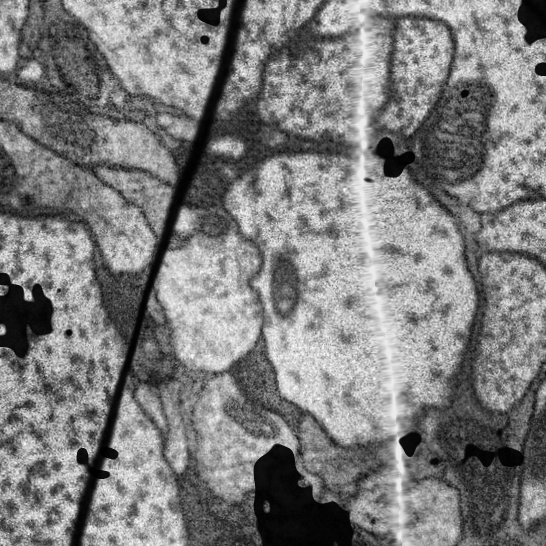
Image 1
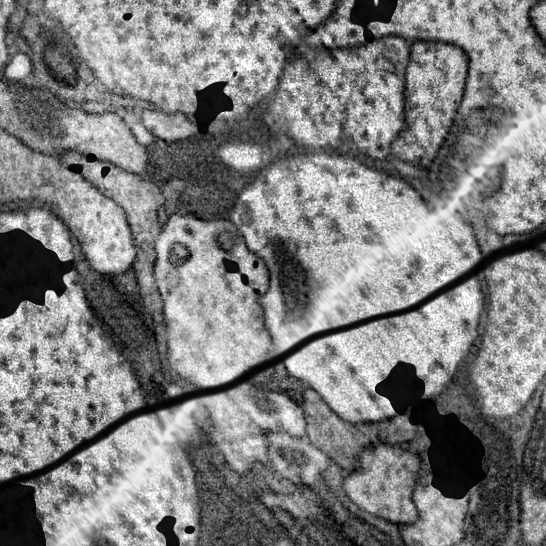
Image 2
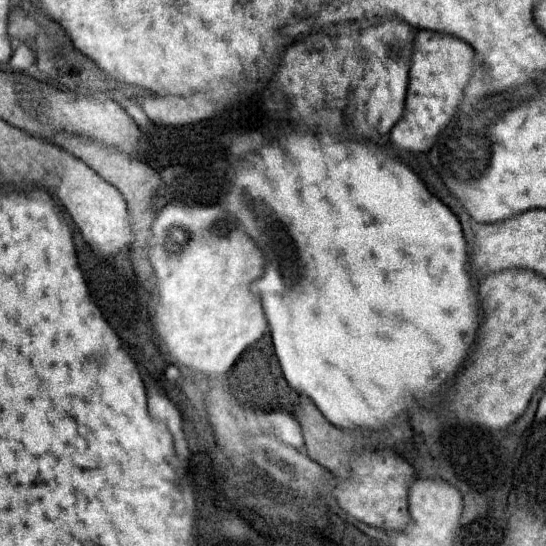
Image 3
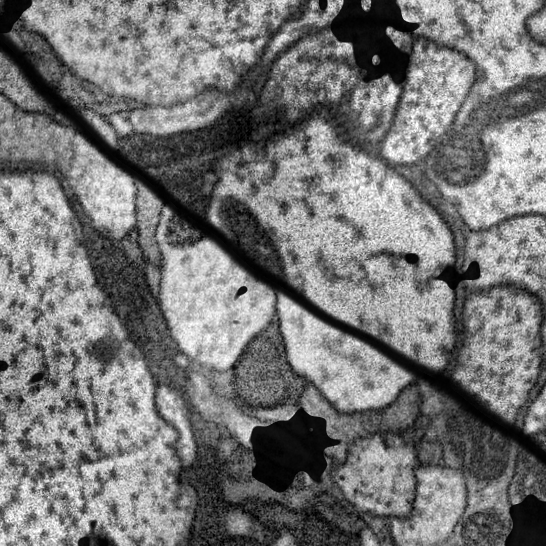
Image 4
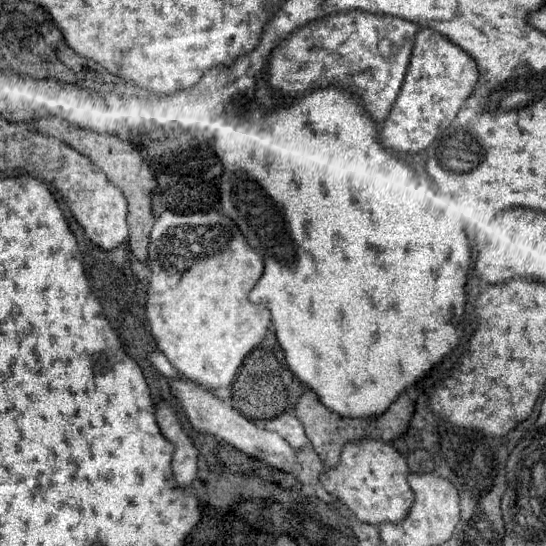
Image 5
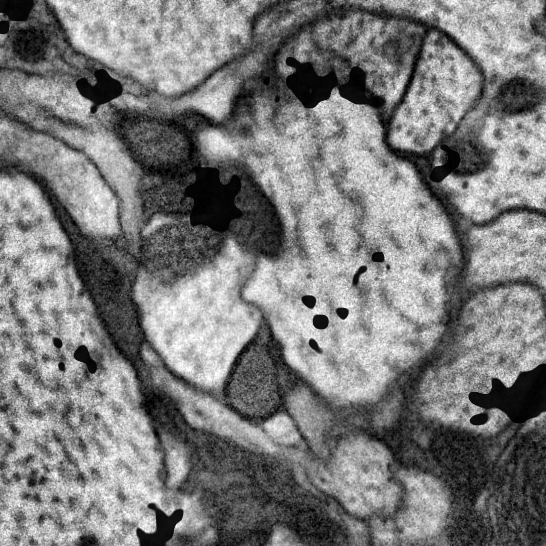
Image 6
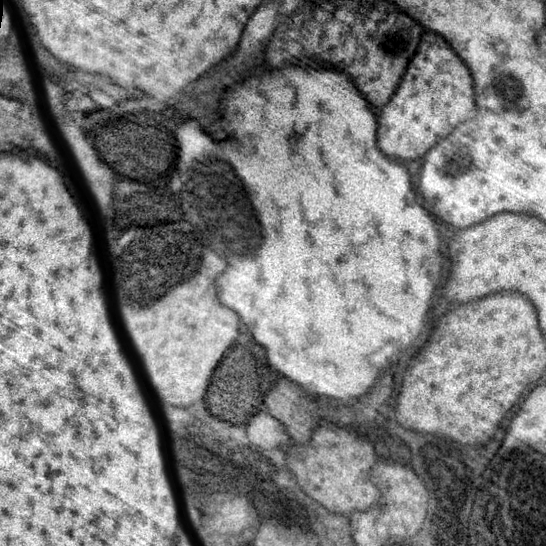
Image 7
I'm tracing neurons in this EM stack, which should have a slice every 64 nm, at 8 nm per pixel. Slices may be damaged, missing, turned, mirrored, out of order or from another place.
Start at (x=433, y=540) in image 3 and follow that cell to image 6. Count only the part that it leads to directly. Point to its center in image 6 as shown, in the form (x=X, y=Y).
(x=422, y=517)

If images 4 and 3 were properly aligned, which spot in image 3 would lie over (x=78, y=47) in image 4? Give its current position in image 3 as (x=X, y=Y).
(x=90, y=32)

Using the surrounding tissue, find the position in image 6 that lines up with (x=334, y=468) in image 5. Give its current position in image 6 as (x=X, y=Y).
(x=328, y=466)

